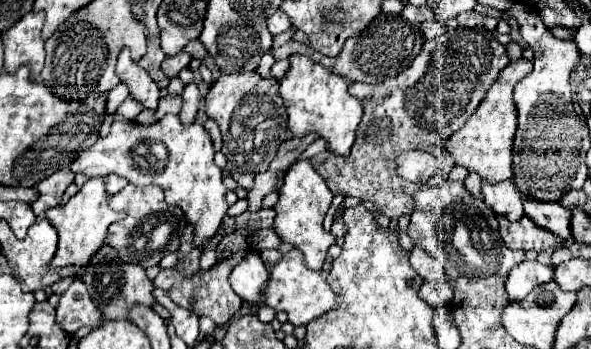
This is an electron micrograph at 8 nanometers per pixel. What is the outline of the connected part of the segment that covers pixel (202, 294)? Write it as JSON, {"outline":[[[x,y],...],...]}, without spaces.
{"outline":[[[245,249],[245,251],[239,251],[235,255],[231,255],[229,259],[223,259],[219,263],[215,263],[211,269],[203,271],[199,269],[193,277],[185,277],[183,273],[177,273],[177,267],[169,267],[169,269],[161,269],[161,273],[153,279],[153,285],[155,287],[161,287],[167,291],[167,295],[171,297],[171,301],[177,305],[177,307],[183,307],[183,309],[193,309],[193,313],[197,315],[207,315],[211,317],[219,327],[225,325],[239,309],[241,309],[241,299],[239,295],[235,295],[235,291],[231,289],[229,285],[229,273],[231,269],[249,253],[251,249]]]}

